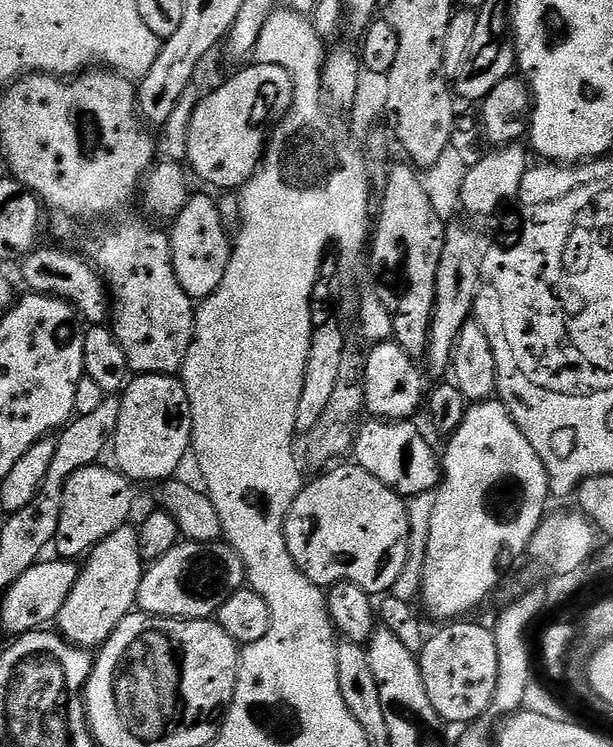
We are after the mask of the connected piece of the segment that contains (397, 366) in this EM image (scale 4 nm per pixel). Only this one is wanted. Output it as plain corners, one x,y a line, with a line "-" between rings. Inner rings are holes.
389,338
377,343
373,348
376,349
371,349
367,353
364,376
364,407
367,415
389,422
412,420
415,412
419,408
421,410
426,400
425,373
421,365
413,360
410,354
406,354
406,350
402,350
402,346
398,346
395,339
-
420,368
422,373
420,373

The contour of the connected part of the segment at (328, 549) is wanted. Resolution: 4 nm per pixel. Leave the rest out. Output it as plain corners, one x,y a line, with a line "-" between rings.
343,464
321,471
317,480
309,479
301,488
298,498
294,498
292,509
284,523
290,558
294,558
298,570
302,570
302,574
306,574
306,578
310,578
310,582
319,588
327,589
345,580
354,582
362,586
362,590
373,594
391,593
408,564
408,543
412,540
412,524
408,521
405,497
378,482
374,474
359,464

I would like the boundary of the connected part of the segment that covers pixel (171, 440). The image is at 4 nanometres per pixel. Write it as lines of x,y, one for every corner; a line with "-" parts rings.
163,372
137,375
129,379
119,401
114,448
116,444
115,463
120,473
133,482
173,479
192,446
192,411
183,379

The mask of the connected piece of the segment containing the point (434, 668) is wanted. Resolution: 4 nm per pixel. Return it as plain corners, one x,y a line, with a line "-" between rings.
448,622
436,633
429,635
424,648
418,654
422,683
426,685
426,694
433,704
437,717
448,724
467,726
489,715
494,690
498,686
498,642
495,631
491,627
483,628
480,624
464,624
468,622

